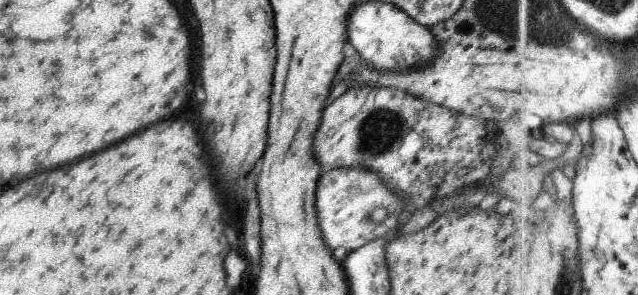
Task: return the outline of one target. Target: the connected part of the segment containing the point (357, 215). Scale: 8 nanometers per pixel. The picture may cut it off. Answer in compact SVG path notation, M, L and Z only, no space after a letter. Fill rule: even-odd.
M362 166L337 167L324 173L316 187L316 213L324 243L332 249L344 247L348 252L375 239L390 238L398 234L399 216L405 209L407 197L390 191L380 176Z

